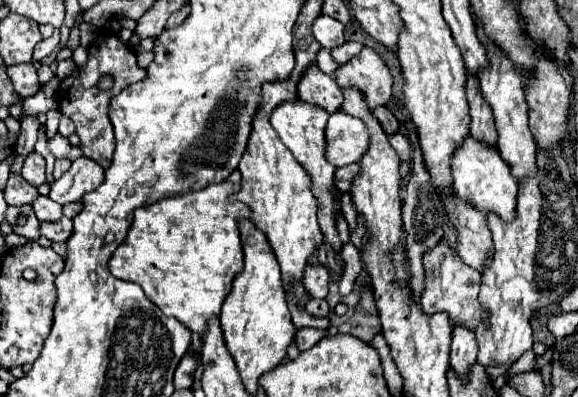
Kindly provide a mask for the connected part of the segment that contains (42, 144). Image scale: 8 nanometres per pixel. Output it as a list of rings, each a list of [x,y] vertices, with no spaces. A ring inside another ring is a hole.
[[[41,125],[38,131],[37,142],[34,150],[41,154],[46,160],[46,182],[51,185],[55,178],[53,177],[53,169],[56,158],[47,148],[47,138],[45,136],[45,125]]]

